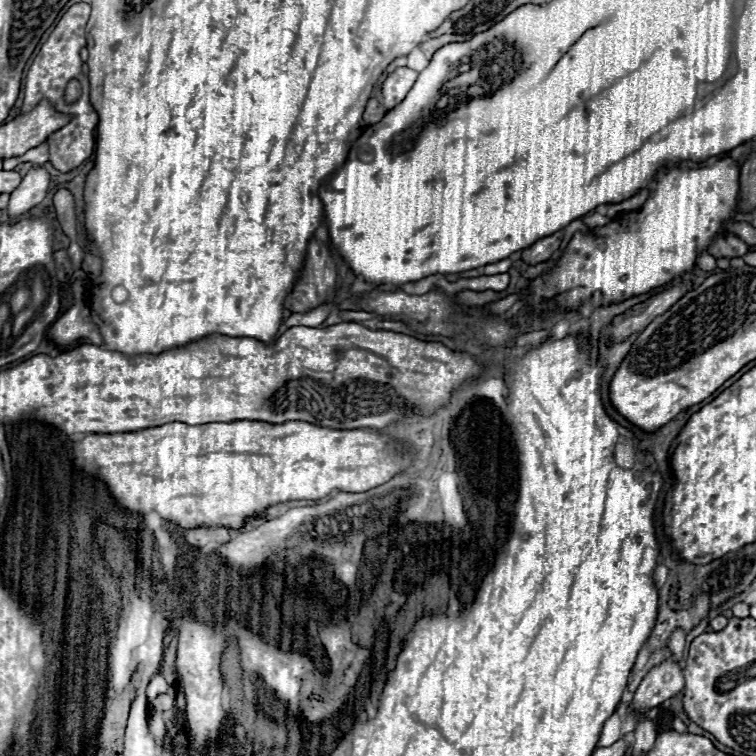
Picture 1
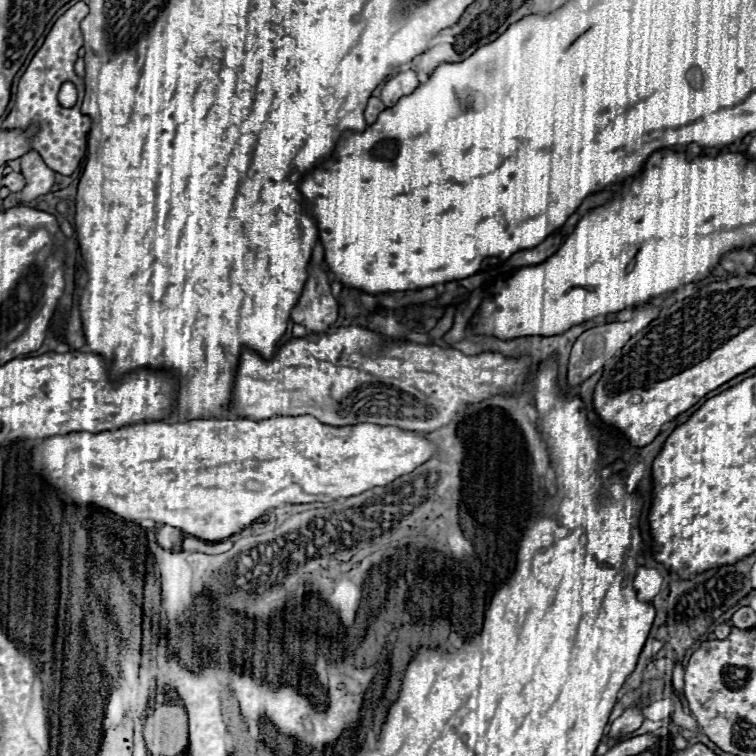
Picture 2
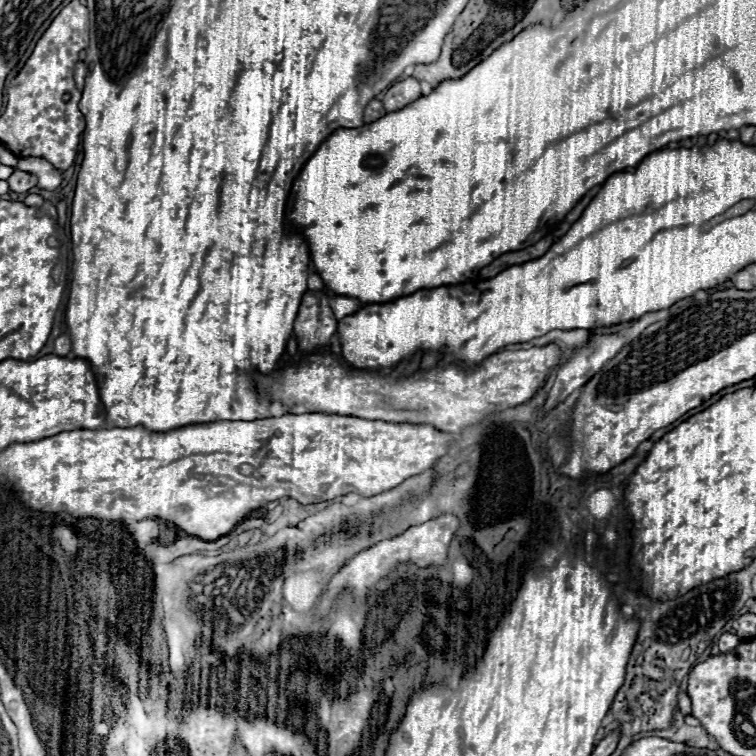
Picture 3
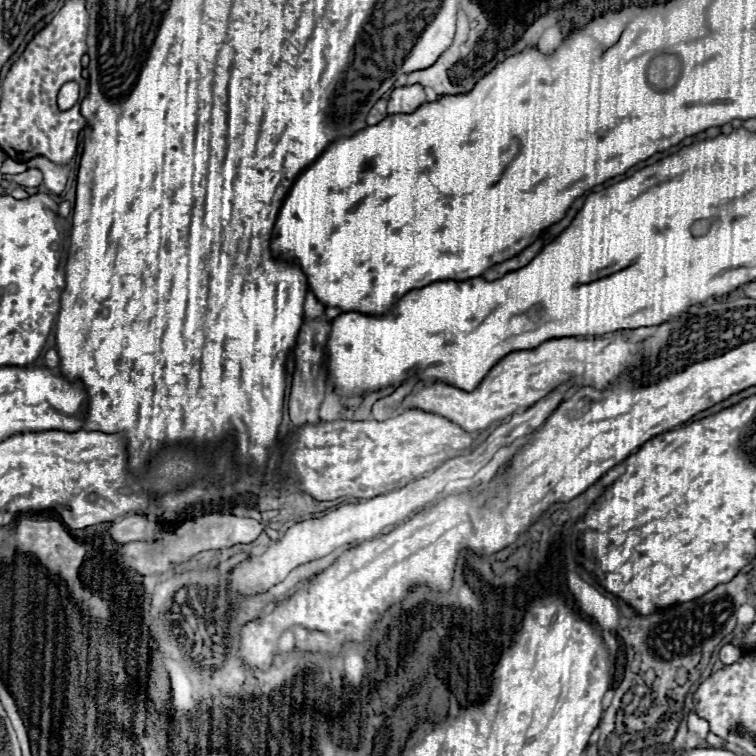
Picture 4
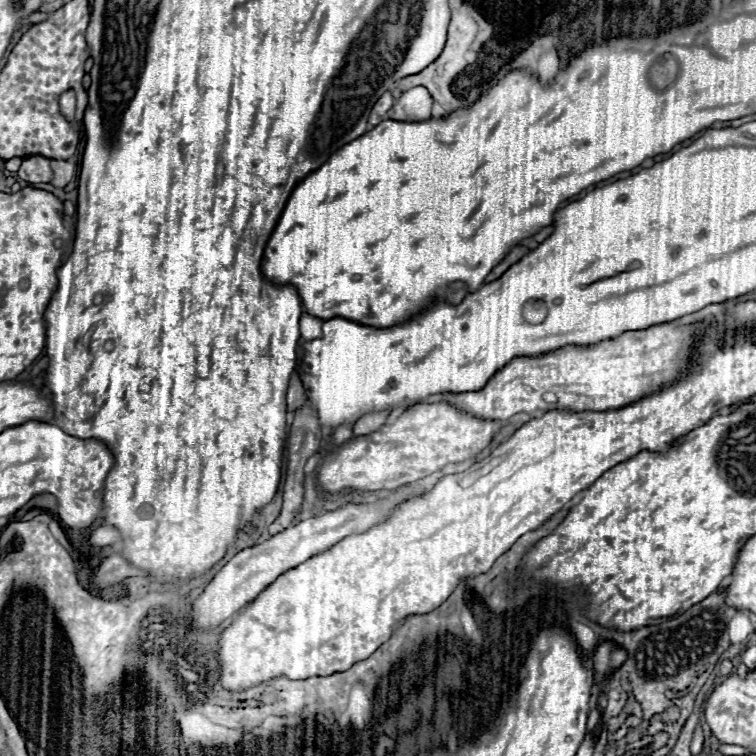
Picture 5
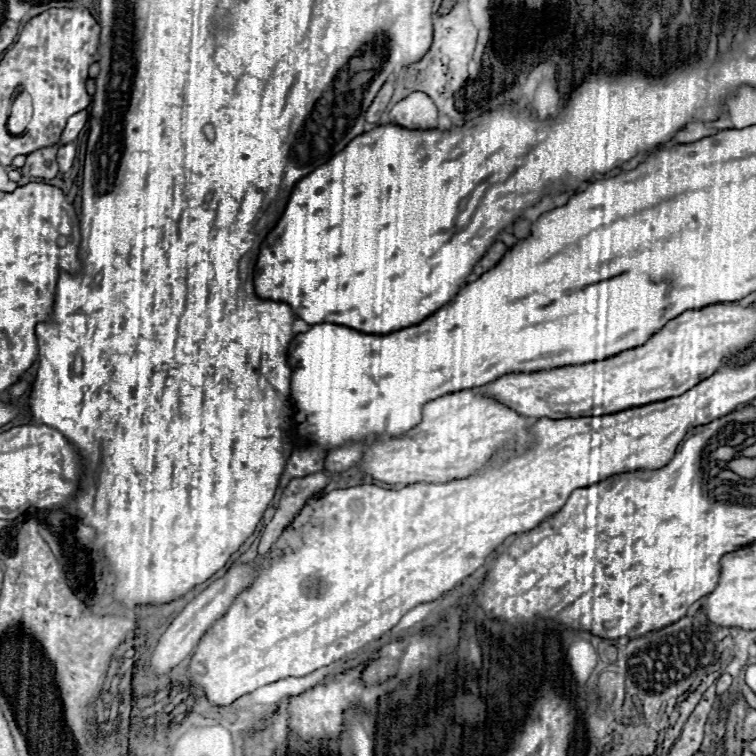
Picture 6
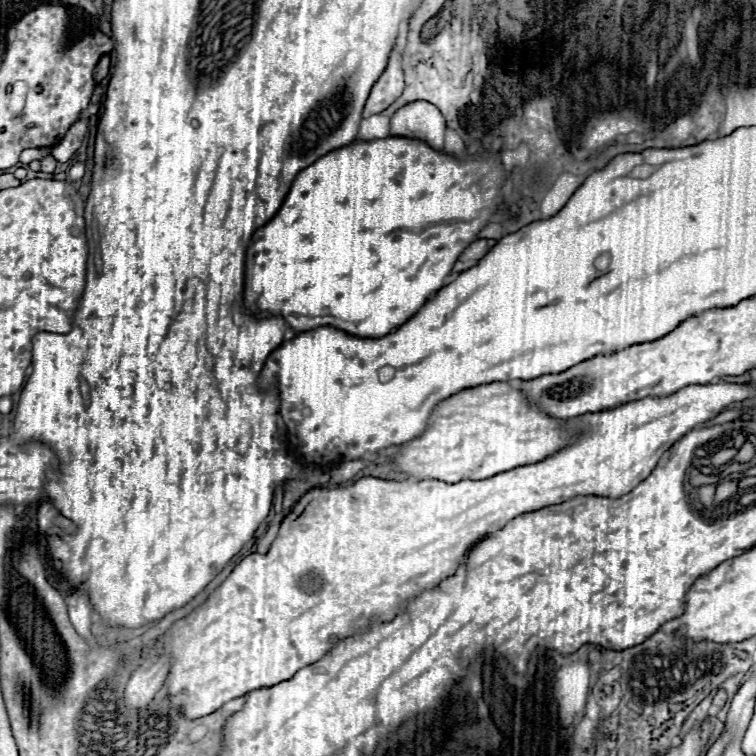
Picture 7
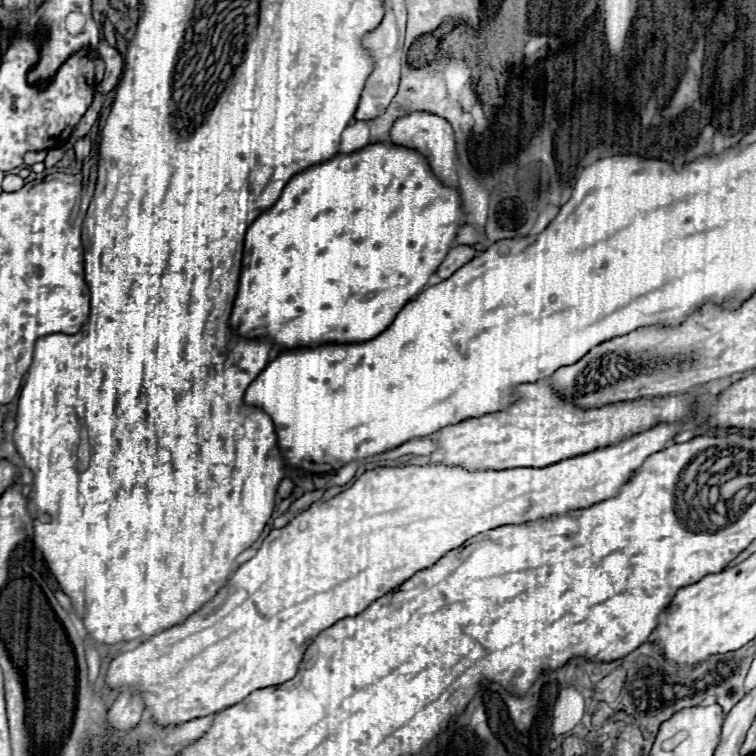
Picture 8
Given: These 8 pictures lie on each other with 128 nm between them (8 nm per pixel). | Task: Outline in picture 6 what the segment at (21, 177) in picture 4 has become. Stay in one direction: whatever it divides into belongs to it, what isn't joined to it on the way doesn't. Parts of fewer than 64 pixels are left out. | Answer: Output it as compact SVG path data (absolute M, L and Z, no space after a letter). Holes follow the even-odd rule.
M42 148L38 152L28 154L26 164L20 168L20 174L30 178L46 178L46 180L56 178L58 174L56 148Z

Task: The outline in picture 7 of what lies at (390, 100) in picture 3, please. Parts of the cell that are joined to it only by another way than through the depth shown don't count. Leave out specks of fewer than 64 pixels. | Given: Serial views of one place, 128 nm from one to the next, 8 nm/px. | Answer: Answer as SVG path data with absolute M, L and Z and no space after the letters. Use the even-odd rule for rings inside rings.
M416 100L398 108L390 120L390 134L418 138L438 150L444 146L444 130L444 116L426 100Z

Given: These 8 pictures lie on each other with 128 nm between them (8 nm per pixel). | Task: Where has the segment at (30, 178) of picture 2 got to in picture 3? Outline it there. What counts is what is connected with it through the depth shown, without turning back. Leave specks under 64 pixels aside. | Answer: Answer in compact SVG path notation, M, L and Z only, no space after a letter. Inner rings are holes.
M28 156L28 158L20 158L18 160L18 170L34 174L38 178L38 188L42 190L56 190L62 184L62 174L46 160L36 158L36 156Z

